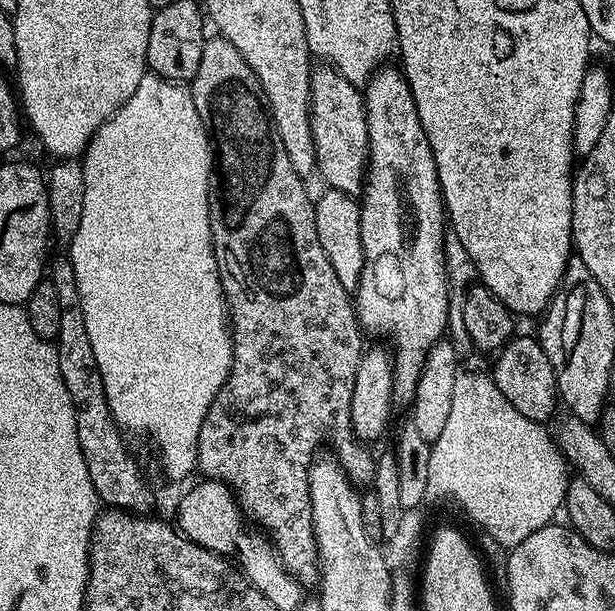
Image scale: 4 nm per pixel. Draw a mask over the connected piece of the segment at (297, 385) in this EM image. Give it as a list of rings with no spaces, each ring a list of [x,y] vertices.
[[[221,37],[207,38],[204,42],[204,53],[200,53],[200,69],[196,69],[194,78],[189,84],[190,95],[196,105],[196,113],[200,113],[200,121],[204,121],[204,129],[210,138],[210,145],[214,152],[212,155],[212,173],[209,185],[210,205],[210,240],[214,242],[214,256],[218,262],[218,276],[222,282],[222,293],[226,297],[228,312],[228,326],[230,329],[230,342],[234,345],[234,356],[228,377],[216,393],[212,405],[208,405],[208,413],[204,417],[204,425],[200,425],[198,438],[198,465],[197,470],[208,479],[215,479],[229,487],[242,514],[255,528],[261,529],[268,536],[278,559],[289,575],[293,575],[303,585],[317,584],[320,579],[320,564],[318,561],[318,538],[314,532],[312,519],[312,501],[308,475],[310,467],[314,464],[319,454],[318,446],[331,435],[338,446],[337,454],[346,455],[345,462],[358,463],[362,455],[358,452],[360,440],[354,435],[350,424],[350,410],[352,409],[352,385],[356,385],[356,369],[362,360],[364,350],[364,332],[358,325],[358,317],[354,310],[351,292],[340,285],[336,272],[332,270],[328,256],[320,245],[320,237],[316,237],[316,217],[314,216],[314,199],[306,192],[303,176],[292,169],[292,161],[288,161],[288,153],[284,153],[284,145],[280,145],[280,137],[274,128],[270,116],[270,106],[264,97],[264,89],[260,89],[260,81],[252,69],[248,69],[248,61],[236,53],[236,45],[232,45]]]

